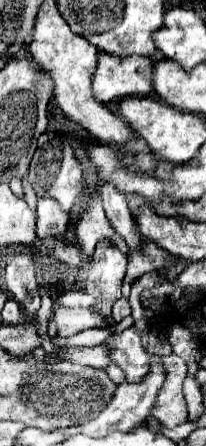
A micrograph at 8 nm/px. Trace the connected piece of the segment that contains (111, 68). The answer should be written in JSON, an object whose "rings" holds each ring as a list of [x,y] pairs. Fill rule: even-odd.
{"rings":[[[100,52],[98,70],[94,74],[94,96],[104,104],[118,102],[130,96],[148,96],[154,92],[152,70],[154,64],[150,58],[116,58],[112,54]]]}

